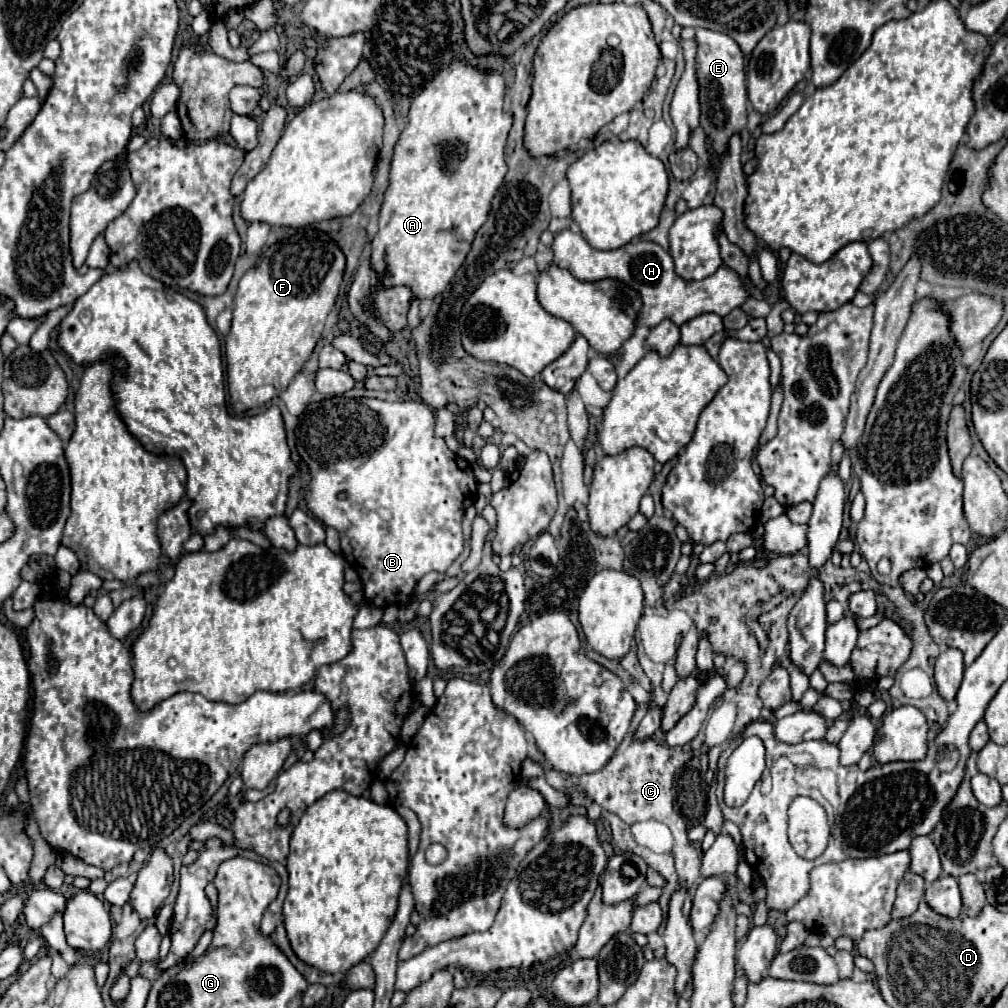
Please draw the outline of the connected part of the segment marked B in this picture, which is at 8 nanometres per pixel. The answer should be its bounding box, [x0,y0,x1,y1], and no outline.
[296,396,478,606]

